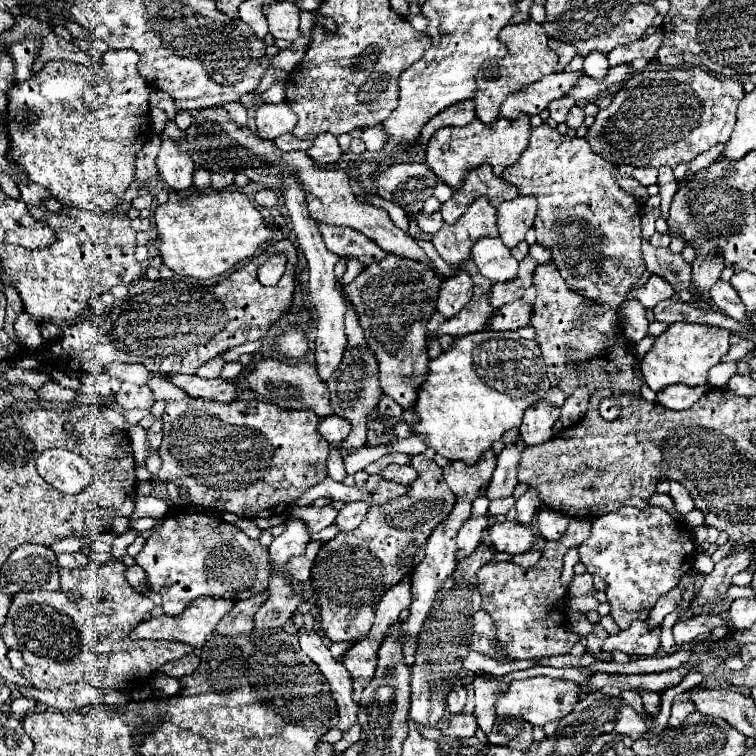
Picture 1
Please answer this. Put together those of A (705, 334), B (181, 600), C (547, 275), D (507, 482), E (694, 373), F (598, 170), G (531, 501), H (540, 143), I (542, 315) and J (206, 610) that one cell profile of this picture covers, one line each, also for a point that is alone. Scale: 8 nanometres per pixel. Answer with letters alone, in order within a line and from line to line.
A E
B
C I
D
F H
G
J

